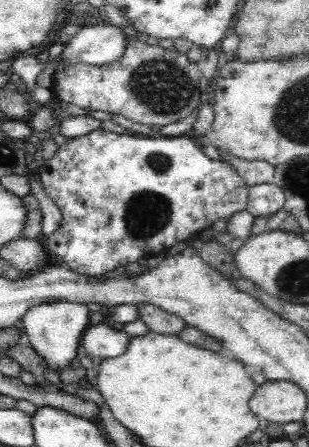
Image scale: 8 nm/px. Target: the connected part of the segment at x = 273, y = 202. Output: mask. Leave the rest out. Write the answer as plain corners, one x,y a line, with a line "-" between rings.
272,183
250,186
245,210
254,218
271,216
283,209
285,195
280,187

